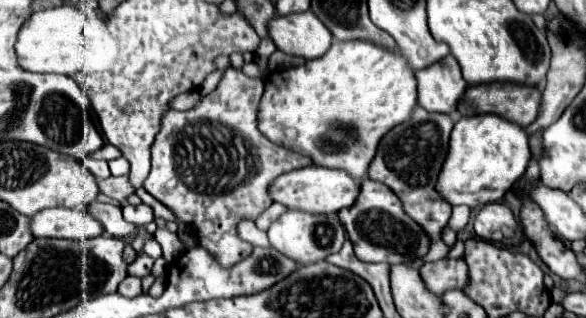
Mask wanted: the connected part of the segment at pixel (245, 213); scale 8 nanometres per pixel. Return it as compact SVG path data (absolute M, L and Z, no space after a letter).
M229 67L217 85L217 89L205 95L193 109L173 111L161 119L161 131L155 135L155 143L151 147L151 173L145 181L145 189L161 201L177 221L191 227L199 245L207 249L221 267L233 267L245 259L253 251L253 245L243 241L237 235L237 225L245 219L255 221L273 201L269 199L269 185L279 175L309 167L313 161L305 155L295 155L283 147L273 145L261 131L257 129L257 107L263 95L263 79L253 79L243 75L239 69Z

